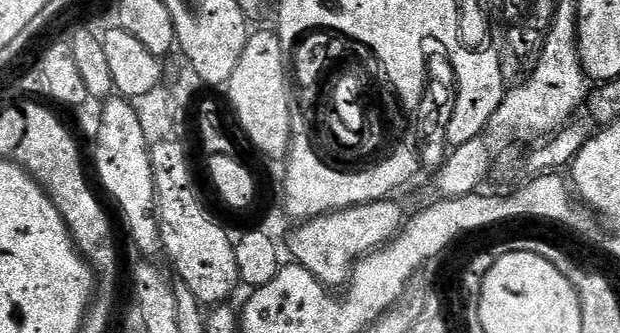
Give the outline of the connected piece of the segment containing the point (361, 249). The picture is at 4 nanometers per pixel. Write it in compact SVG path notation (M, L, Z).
M386 198L370 204L356 204L353 208L340 208L337 212L298 223L298 228L289 236L289 252L293 255L290 257L302 264L326 288L344 289L353 275L354 264L378 248L385 247L401 231L403 215L395 201Z

